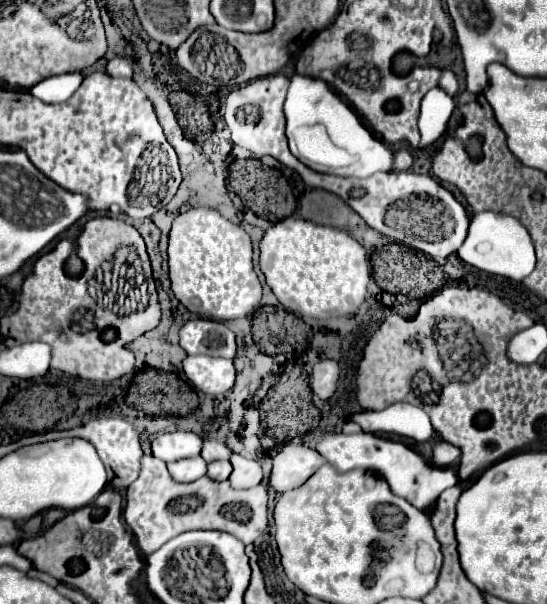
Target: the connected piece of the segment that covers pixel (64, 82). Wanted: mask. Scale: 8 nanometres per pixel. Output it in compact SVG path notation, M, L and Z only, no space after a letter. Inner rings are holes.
M74 72L74 74L60 74L60 76L52 76L52 78L46 78L42 82L38 82L36 86L32 86L32 94L42 100L42 102L48 102L48 104L56 104L56 102L64 102L68 100L76 90L78 86L82 84L82 74Z

